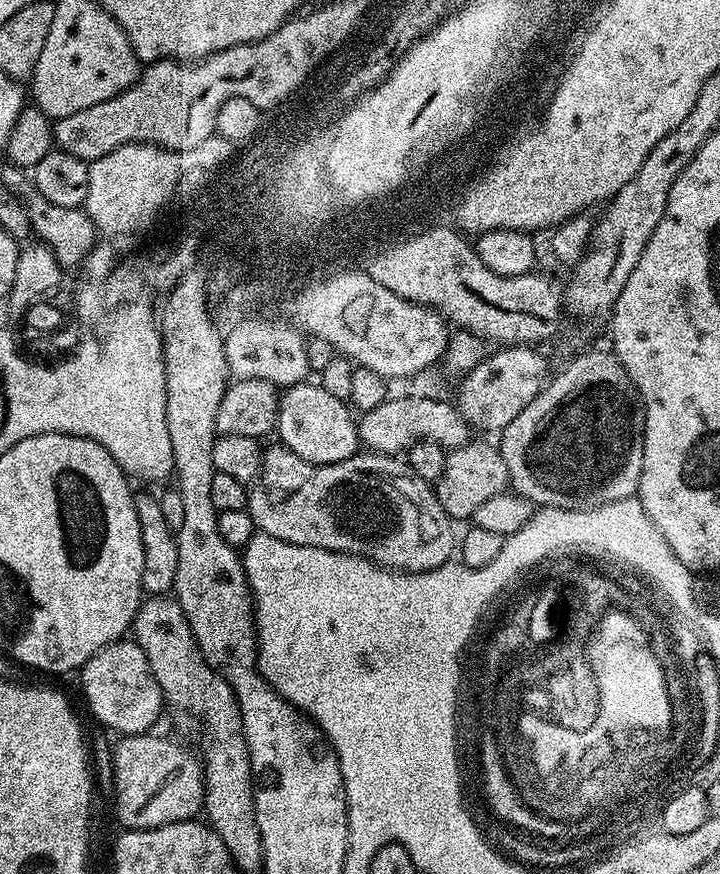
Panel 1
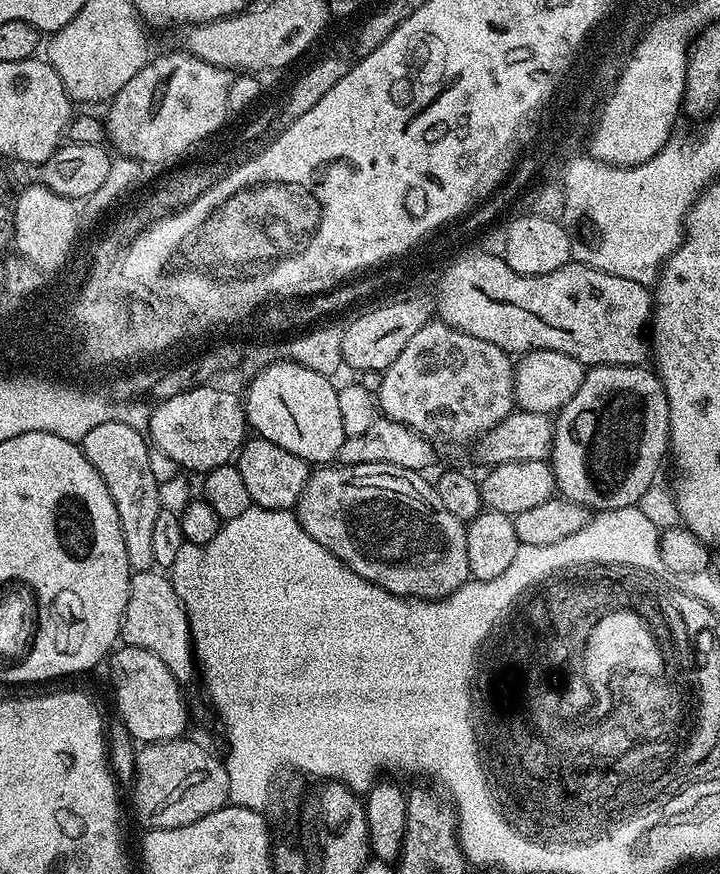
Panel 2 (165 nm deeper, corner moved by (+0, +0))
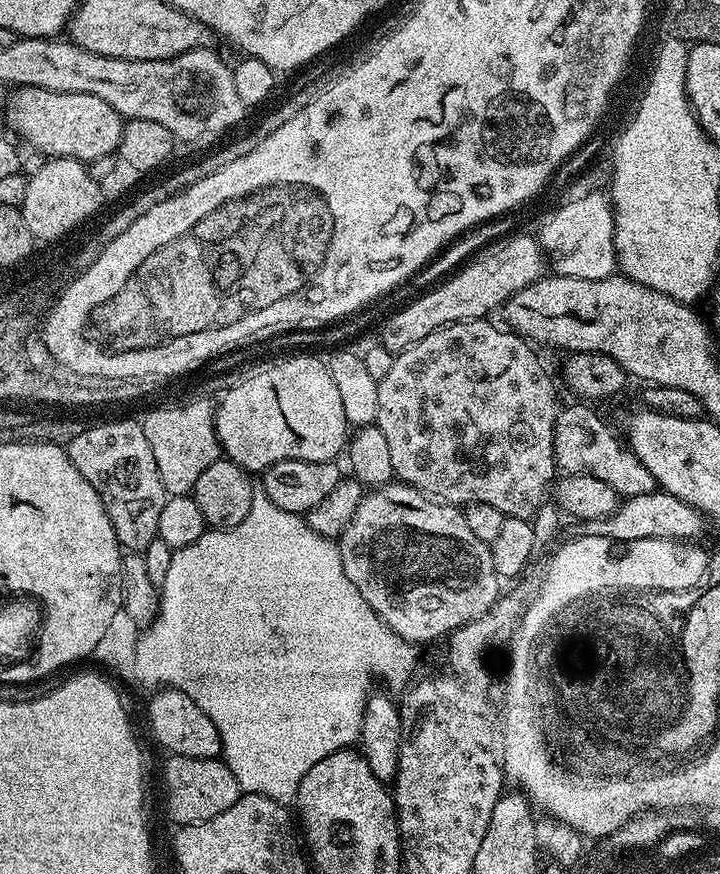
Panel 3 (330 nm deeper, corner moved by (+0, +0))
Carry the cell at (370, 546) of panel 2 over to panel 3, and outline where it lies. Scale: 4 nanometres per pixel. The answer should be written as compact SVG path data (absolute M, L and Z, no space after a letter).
M399 482L381 484L380 487L371 489L367 494L361 495L359 502L358 510L354 510L354 518L350 518L346 530L338 537L342 570L346 574L346 578L350 578L350 582L354 582L354 586L358 586L358 594L362 594L362 598L366 598L366 602L370 602L370 610L374 610L374 614L378 614L378 618L382 618L382 622L386 622L386 626L390 626L390 630L394 630L394 634L398 634L411 644L423 646L423 644L430 643L431 640L441 639L440 641L443 641L463 624L469 624L470 621L477 620L478 617L485 616L492 610L493 604L501 595L502 580L494 570L491 547L484 544L482 538L478 538L467 528L466 518L459 507L441 504L439 500L433 500L431 496L426 496L416 488L411 488L409 484Z

